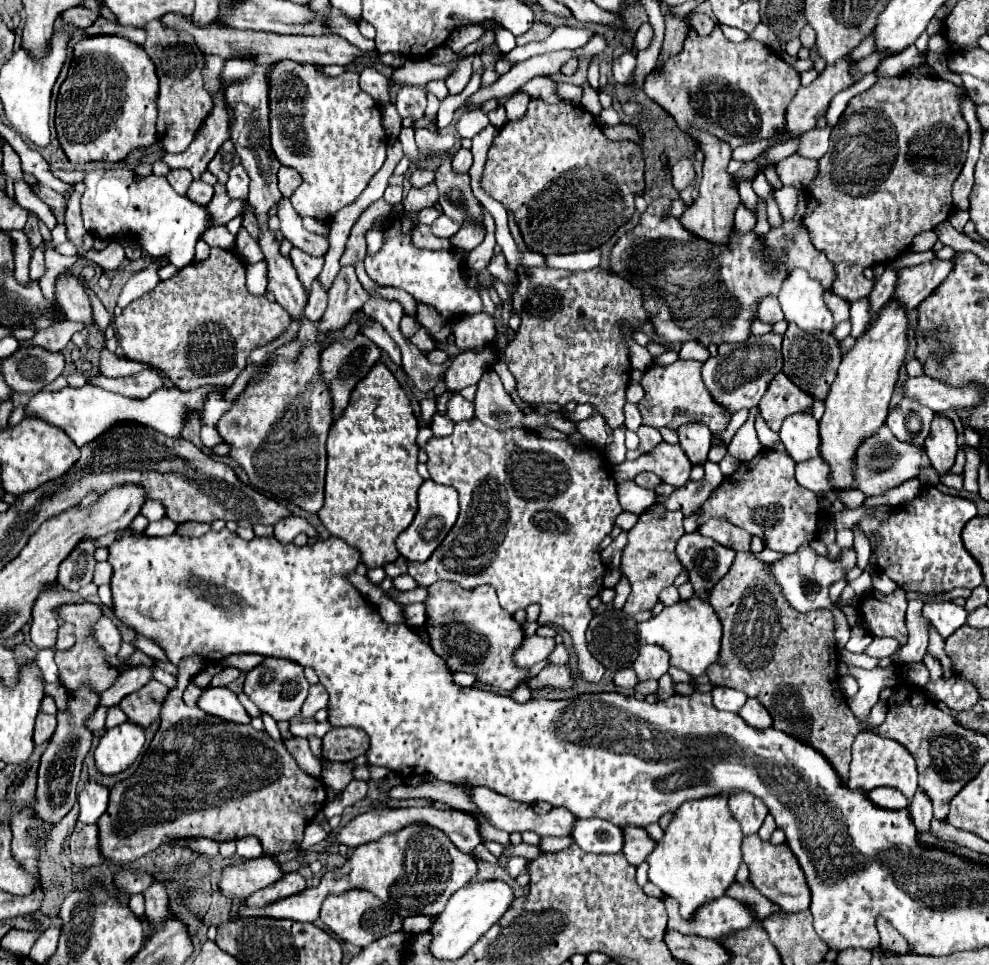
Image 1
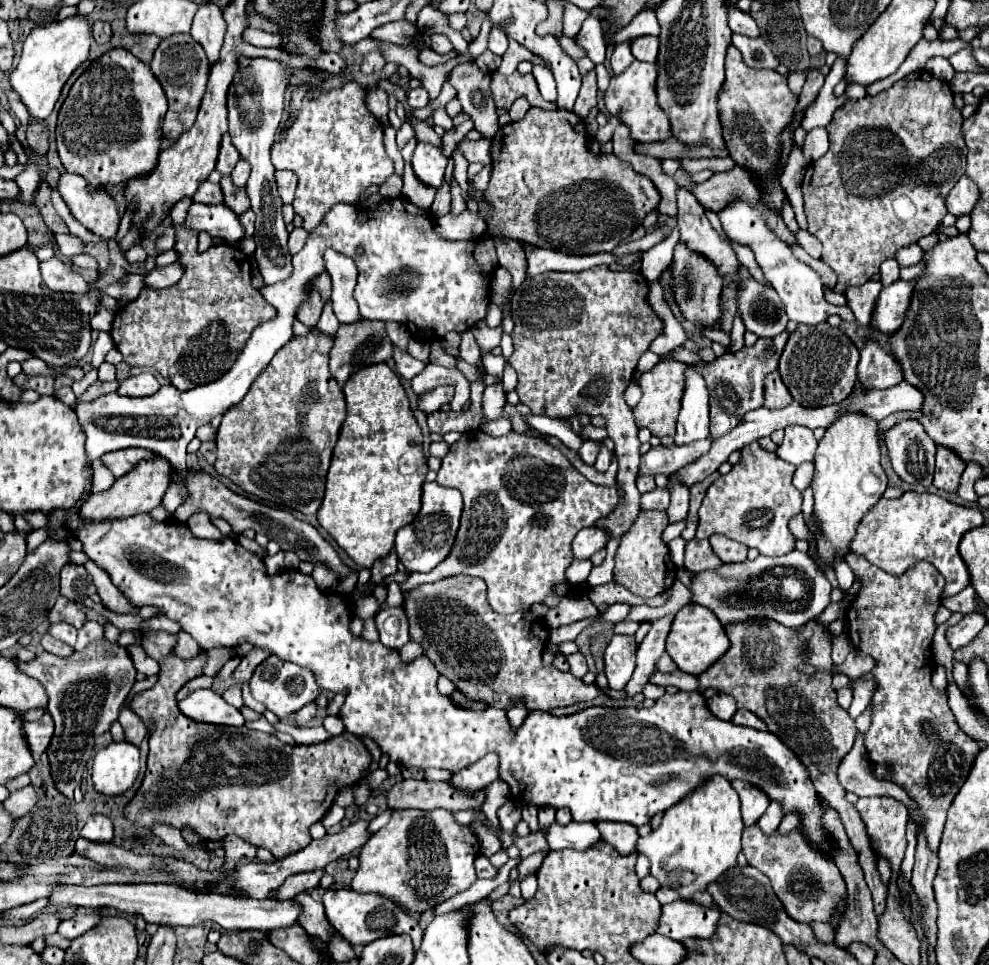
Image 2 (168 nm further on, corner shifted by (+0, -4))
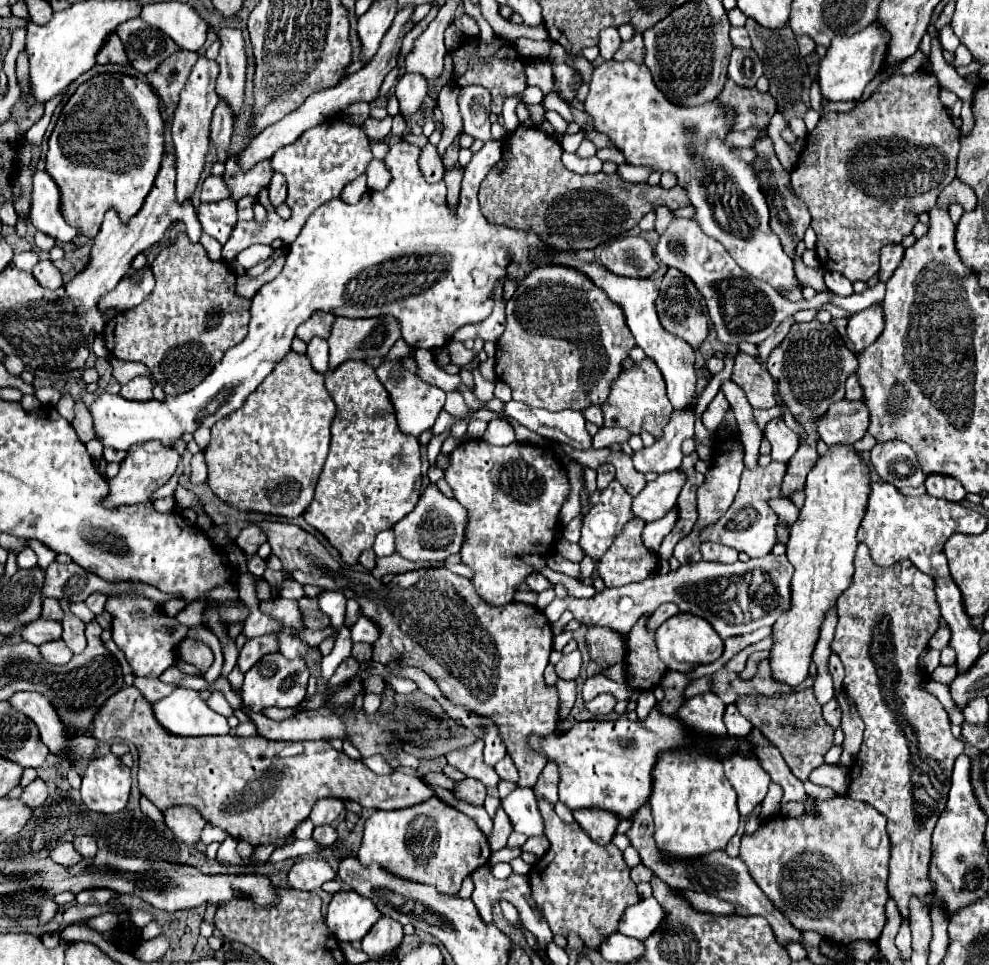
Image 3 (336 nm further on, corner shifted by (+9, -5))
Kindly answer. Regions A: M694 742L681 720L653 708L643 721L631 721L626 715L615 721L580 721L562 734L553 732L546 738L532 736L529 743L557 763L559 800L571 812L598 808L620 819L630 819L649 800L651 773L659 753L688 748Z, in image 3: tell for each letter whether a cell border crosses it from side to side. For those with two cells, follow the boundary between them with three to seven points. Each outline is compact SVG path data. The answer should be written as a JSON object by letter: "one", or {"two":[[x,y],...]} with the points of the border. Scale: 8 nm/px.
{"A":"one"}

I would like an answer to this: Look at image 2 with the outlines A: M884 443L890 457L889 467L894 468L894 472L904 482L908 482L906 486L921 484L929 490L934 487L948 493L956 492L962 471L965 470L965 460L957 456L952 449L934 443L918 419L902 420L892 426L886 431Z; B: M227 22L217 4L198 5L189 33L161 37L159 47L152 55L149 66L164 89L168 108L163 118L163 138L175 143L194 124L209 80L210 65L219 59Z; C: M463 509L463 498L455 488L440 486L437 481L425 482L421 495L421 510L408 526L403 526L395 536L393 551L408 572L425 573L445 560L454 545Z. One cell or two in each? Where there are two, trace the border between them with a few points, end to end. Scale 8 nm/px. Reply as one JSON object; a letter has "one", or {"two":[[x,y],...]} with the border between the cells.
{"A":{"two":[[937,445],[934,454],[932,486]]},"B":{"two":[[189,33],[203,50],[210,64]]},"C":"one"}

